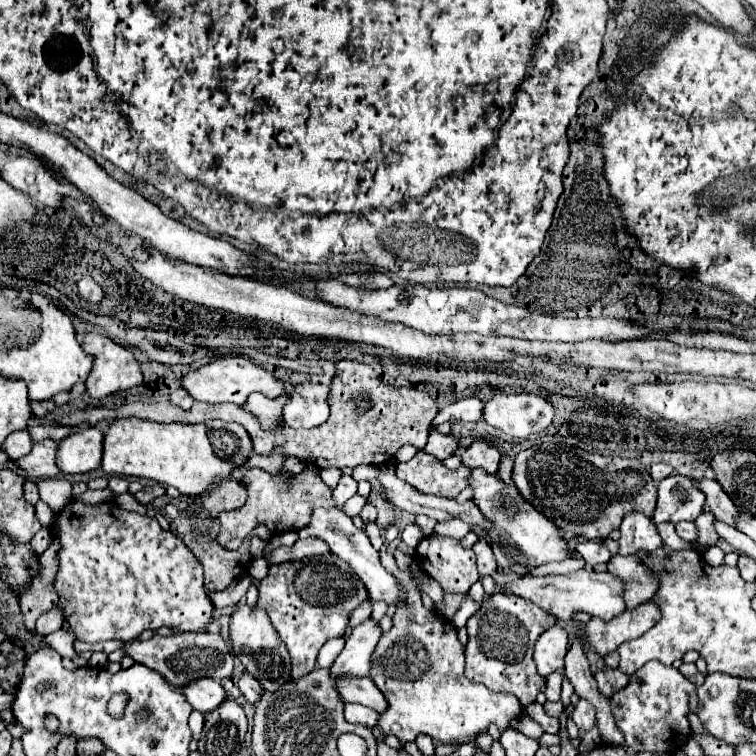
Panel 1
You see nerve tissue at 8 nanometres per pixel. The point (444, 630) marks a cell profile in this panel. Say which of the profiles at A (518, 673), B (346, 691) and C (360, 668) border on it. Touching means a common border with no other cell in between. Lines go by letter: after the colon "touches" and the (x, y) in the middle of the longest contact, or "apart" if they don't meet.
A: touches (485, 684)
B: touches (381, 692)
C: touches (372, 654)

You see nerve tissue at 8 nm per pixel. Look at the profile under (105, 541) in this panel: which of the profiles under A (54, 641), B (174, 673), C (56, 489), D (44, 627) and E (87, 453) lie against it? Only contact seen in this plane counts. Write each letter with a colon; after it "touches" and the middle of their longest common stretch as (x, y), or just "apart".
A: touches (73, 632)
B: touches (190, 631)
C: touches (64, 506)
D: touches (60, 614)
E: apart

